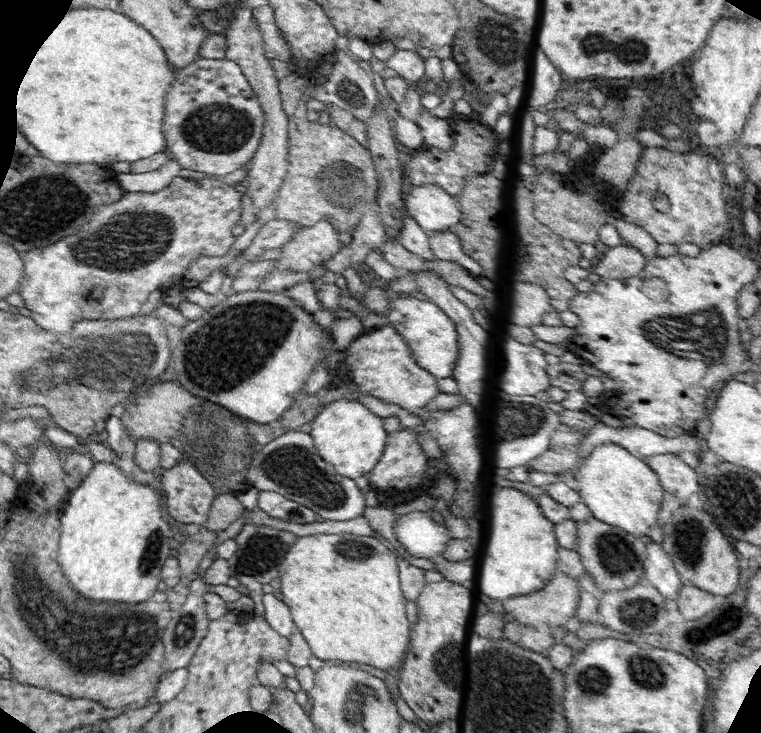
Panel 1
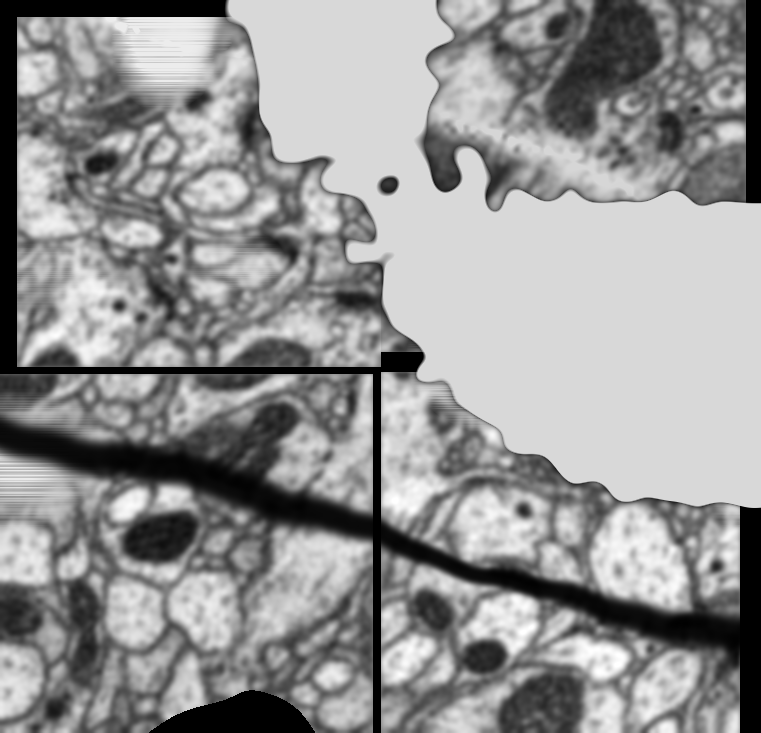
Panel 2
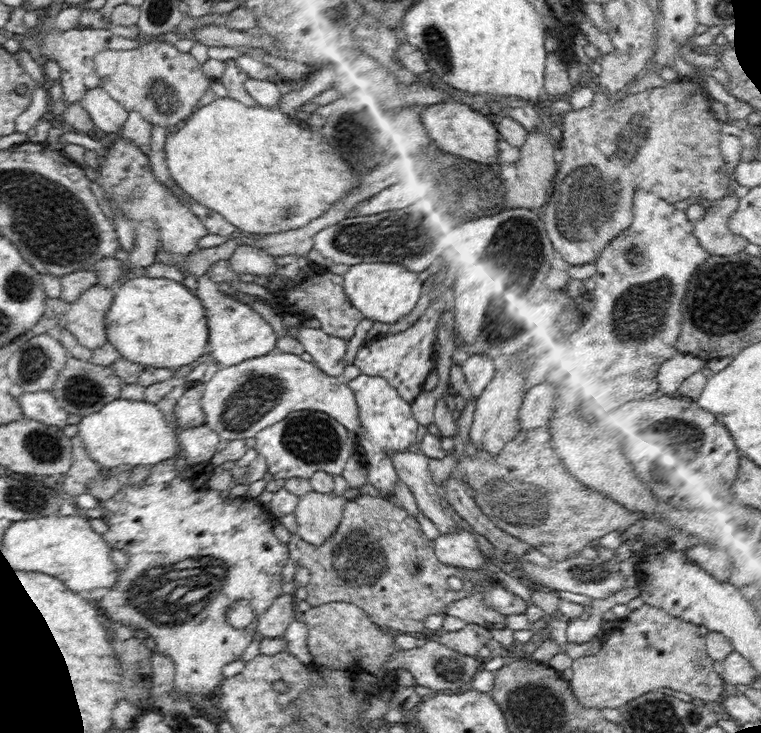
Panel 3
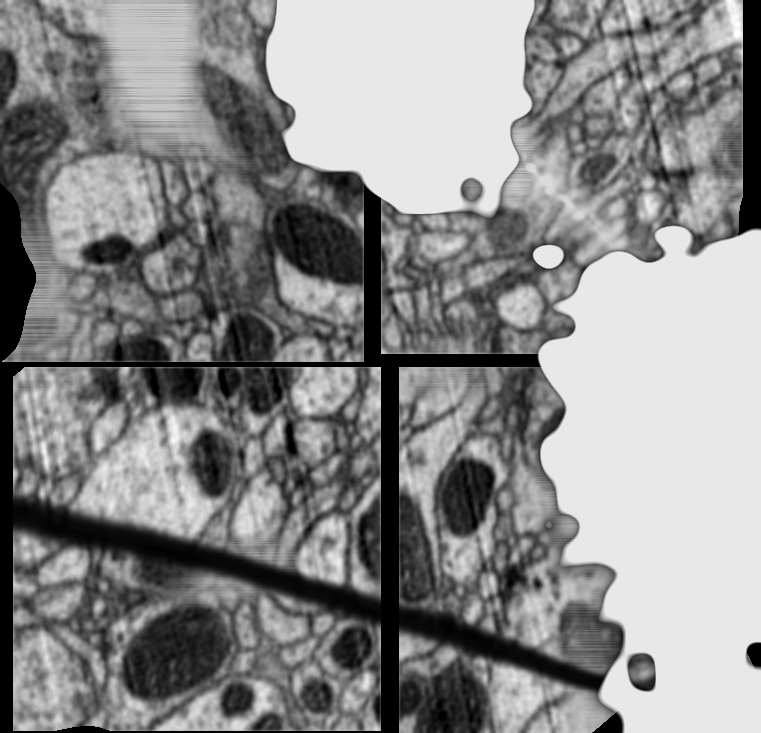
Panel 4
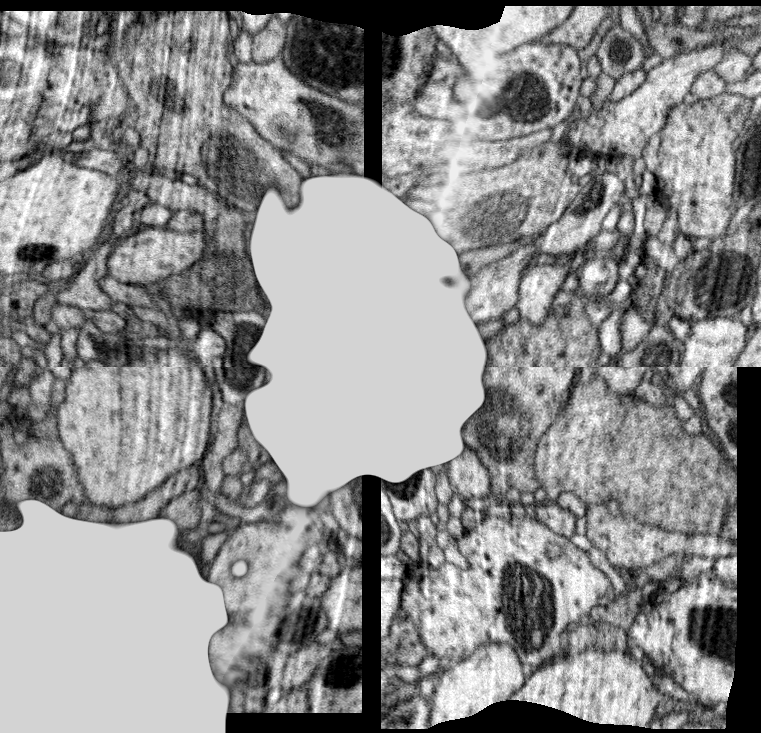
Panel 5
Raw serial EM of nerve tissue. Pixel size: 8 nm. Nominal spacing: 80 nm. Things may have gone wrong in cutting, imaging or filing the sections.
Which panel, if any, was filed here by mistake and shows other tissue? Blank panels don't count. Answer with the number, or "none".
2

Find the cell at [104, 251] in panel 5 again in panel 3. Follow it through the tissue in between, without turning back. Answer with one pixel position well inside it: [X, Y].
[396, 97]

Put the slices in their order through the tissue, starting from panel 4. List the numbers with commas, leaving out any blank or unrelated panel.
4, 1, 3, 5

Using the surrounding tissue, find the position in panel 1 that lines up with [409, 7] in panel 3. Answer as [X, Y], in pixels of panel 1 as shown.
[135, 615]

